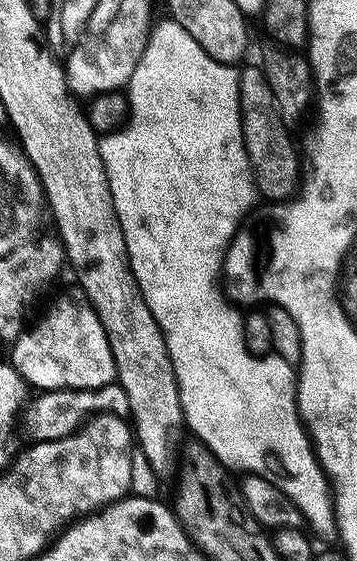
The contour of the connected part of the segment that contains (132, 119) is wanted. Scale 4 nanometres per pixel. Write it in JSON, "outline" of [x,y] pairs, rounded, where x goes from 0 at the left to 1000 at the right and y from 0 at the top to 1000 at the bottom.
{"outline":[[[487,36],[465,37],[437,37],[426,45],[423,61],[406,78],[406,93],[395,107],[384,107],[384,121],[373,121],[373,135],[353,150],[350,169],[361,201],[350,221],[333,225],[331,230],[311,232],[308,237],[291,237],[277,250],[283,285],[294,292],[294,314],[305,321],[305,342],[317,342],[317,371],[328,378],[339,414],[350,421],[373,492],[395,513],[395,528],[406,528],[406,542],[417,542],[417,556],[429,556],[429,570],[440,570],[462,599],[473,642],[485,642],[485,663],[496,670],[496,692],[521,765],[535,765],[546,772],[538,775],[597,804],[619,829],[655,834],[672,824],[683,831],[678,834],[683,840],[725,845],[776,870],[787,870],[787,877],[798,877],[798,884],[810,884],[810,891],[821,891],[821,898],[849,914],[852,932],[863,939],[871,936],[868,950],[885,961],[894,957],[905,970],[927,970],[950,957],[938,925],[938,895],[927,888],[927,863],[916,856],[916,843],[905,840],[891,816],[882,815],[882,799],[871,791],[871,781],[860,775],[849,750],[838,745],[838,729],[826,718],[829,654],[768,627],[742,633],[739,638],[711,638],[692,626],[681,604],[681,560],[658,554],[667,551],[636,529],[619,508],[625,465],[636,442],[658,426],[661,414],[683,401],[681,387],[700,378],[703,365],[711,364],[714,353],[720,355],[720,326],[703,307],[703,287],[686,271],[686,250],[675,235],[669,125],[655,116],[597,107],[597,100],[585,100],[585,93],[574,93],[574,86],[563,86],[563,78],[552,78],[552,71],[541,71],[541,64],[529,64],[529,57],[507,50],[507,43],[496,43]]]}

